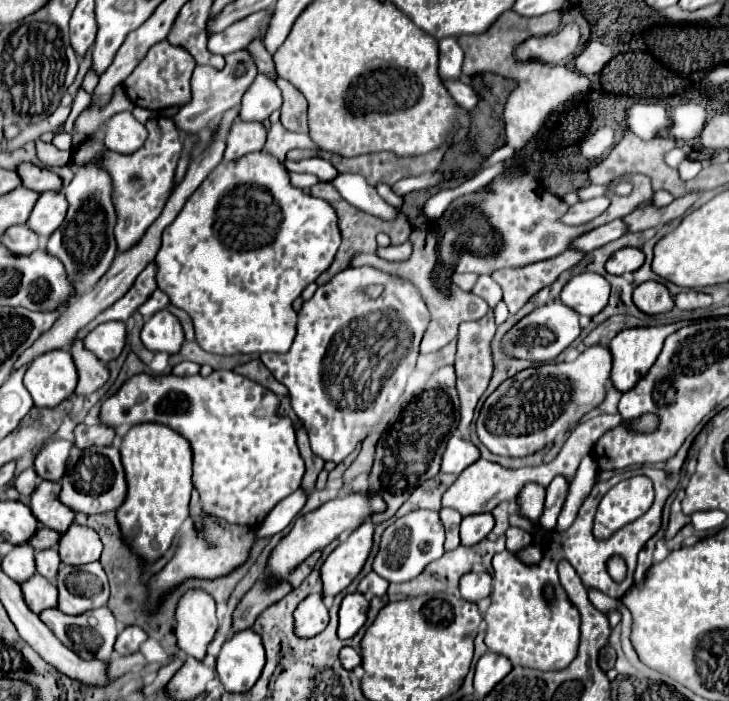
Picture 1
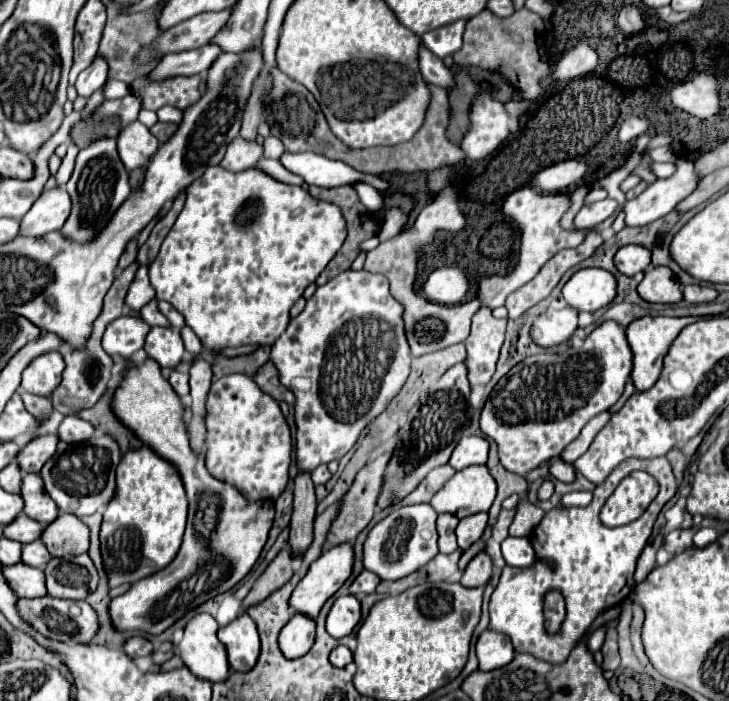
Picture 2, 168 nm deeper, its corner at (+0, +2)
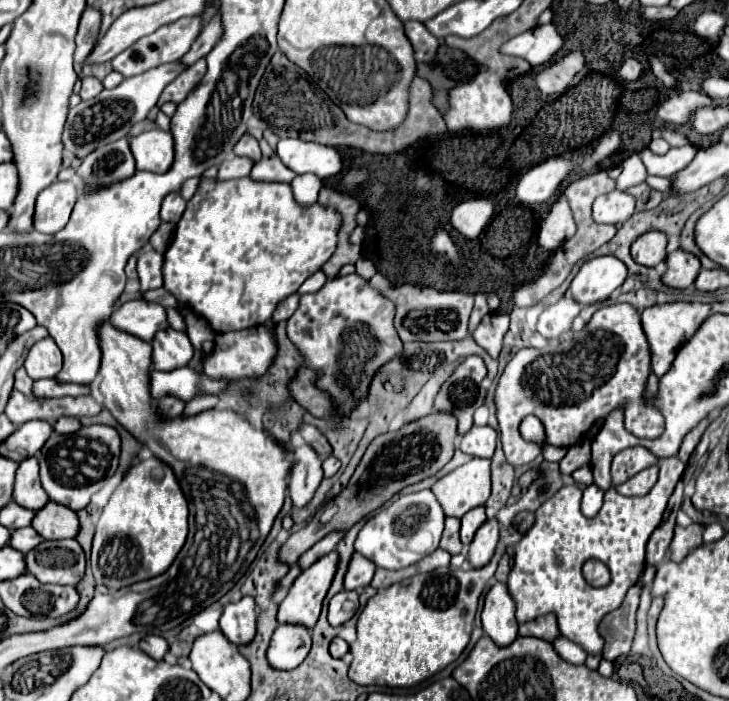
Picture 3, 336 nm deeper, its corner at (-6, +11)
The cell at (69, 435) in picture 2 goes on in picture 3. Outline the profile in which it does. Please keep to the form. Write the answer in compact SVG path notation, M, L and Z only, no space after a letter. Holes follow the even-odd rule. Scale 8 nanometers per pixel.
M61 417L55 423L57 433L75 433L75 429L81 429L81 423L77 417Z

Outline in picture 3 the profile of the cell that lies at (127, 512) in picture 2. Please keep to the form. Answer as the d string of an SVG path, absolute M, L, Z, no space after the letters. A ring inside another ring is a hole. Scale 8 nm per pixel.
M157 457L133 465L97 521L91 569L95 581L109 587L109 593L137 581L161 575L169 569L188 535L189 507L173 469Z

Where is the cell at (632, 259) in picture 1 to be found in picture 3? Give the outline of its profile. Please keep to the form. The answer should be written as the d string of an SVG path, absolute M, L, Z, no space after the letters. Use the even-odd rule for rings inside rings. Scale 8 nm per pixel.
M649 231L637 237L631 245L631 257L645 267L655 267L657 263L665 261L665 245L667 239L659 231Z

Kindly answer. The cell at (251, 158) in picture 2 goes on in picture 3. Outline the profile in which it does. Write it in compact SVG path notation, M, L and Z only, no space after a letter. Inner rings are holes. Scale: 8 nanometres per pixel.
M233 157L233 159L227 159L221 163L219 167L219 173L217 177L223 181L223 179L239 179L239 177L247 177L251 173L251 167L255 163L253 161L247 161L247 157Z

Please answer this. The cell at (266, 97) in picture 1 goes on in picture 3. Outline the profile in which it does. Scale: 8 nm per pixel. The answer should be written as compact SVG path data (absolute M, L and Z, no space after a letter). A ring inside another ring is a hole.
M245 133L233 151L235 151L235 155L245 155L245 157L251 157L255 161L261 159L261 149L257 145L257 139L251 137L251 133Z

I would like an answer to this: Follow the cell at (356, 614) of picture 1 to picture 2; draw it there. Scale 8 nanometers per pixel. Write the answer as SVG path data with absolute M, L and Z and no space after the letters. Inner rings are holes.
M351 594L339 596L327 614L327 630L333 638L343 638L353 632L357 622L361 620L359 600Z

